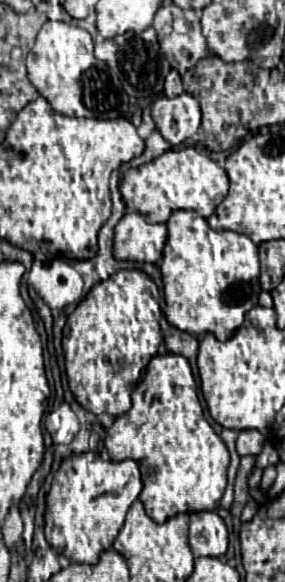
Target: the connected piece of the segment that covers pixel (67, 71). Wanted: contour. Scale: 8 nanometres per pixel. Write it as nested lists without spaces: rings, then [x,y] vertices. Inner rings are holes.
[[[46,21],[26,57],[26,69],[30,83],[48,99],[52,109],[62,115],[116,119],[128,111],[128,95],[122,89],[122,83],[116,77],[110,77],[110,69],[104,61],[94,57],[90,33],[76,25]]]

